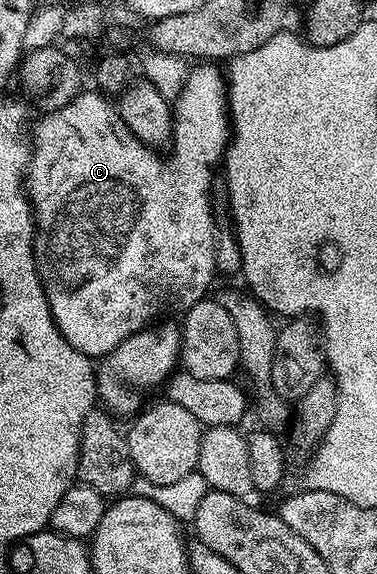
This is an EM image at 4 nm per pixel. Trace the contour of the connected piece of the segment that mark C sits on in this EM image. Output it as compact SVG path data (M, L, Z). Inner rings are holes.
M203 61L198 65L192 66L187 72L187 79L184 82L182 89L179 94L173 99L173 122L171 125L171 141L169 144L169 152L171 151L171 156L168 157L167 163L162 159L160 152L153 147L147 147L139 140L137 137L133 137L133 133L125 125L125 121L118 113L118 110L113 106L106 94L100 93L98 90L92 89L93 91L83 91L80 93L76 99L71 99L68 101L64 107L59 107L56 111L51 111L39 124L34 124L33 127L33 150L31 153L31 163L27 167L27 173L25 176L25 190L28 199L31 200L31 209L35 212L35 257L39 264L40 272L48 273L47 271L55 271L55 279L48 278L46 280L45 286L47 289L47 300L51 306L51 312L55 318L55 324L57 329L65 337L65 341L69 341L69 345L73 345L73 349L77 349L81 354L88 357L105 357L113 349L117 349L117 345L121 345L121 341L125 341L133 333L142 331L144 327L148 326L152 321L158 320L160 317L158 315L163 315L166 311L179 311L178 313L186 313L189 308L193 305L197 305L197 301L208 298L209 292L207 291L211 287L211 282L215 279L215 215L211 212L211 182L215 179L215 170L220 170L221 164L224 162L225 156L227 154L227 144L233 134L231 130L231 116L229 114L229 108L227 105L227 81L222 70L219 71L214 62Z

